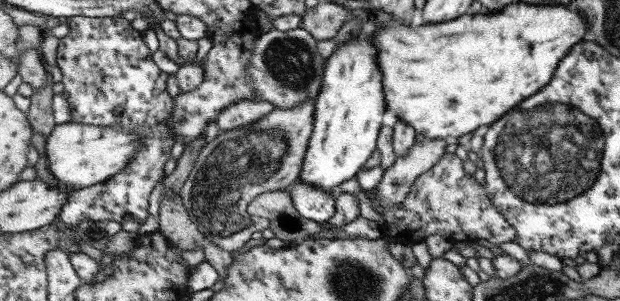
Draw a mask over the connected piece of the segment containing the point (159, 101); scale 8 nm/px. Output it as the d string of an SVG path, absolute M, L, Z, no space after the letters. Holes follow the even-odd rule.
M74 16L63 20L69 26L69 33L59 42L56 61L63 74L63 97L69 104L71 121L114 128L123 126L125 130L143 129L145 139L128 166L116 176L72 191L56 225L72 232L82 220L120 223L124 216L130 216L142 225L150 216L148 206L152 190L167 176L164 166L172 156L175 142L169 124L163 121L171 120L176 108L170 77L154 62L152 50L146 46L141 32L132 28L130 20L119 16ZM118 105L124 108L122 115L114 113Z

